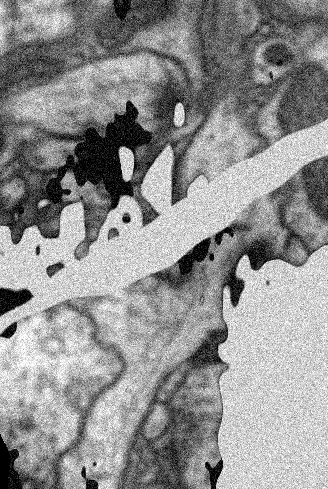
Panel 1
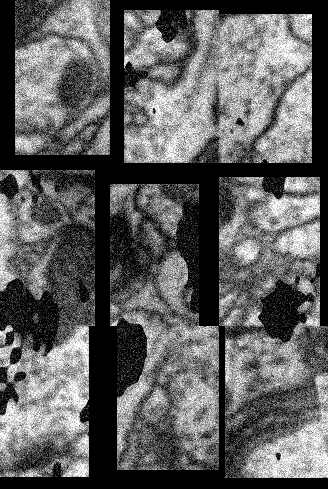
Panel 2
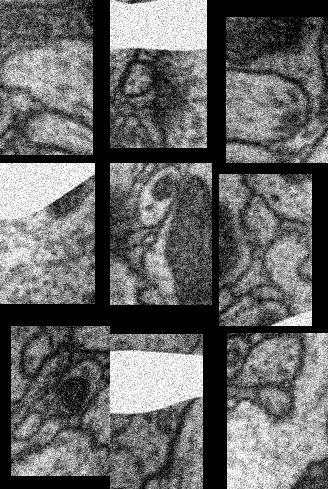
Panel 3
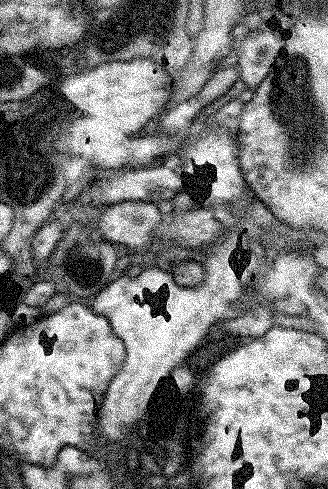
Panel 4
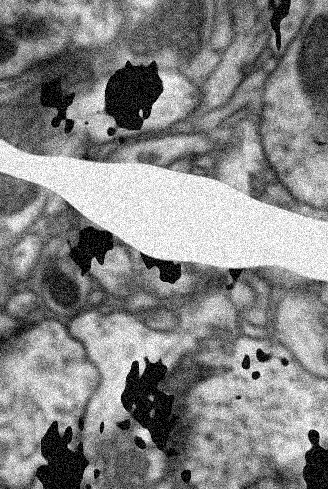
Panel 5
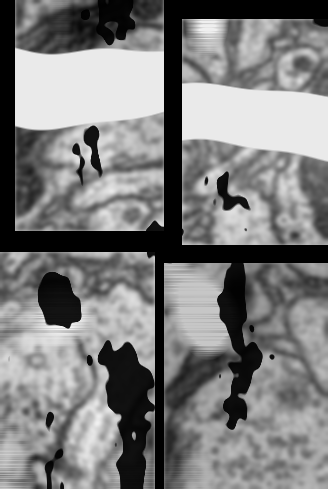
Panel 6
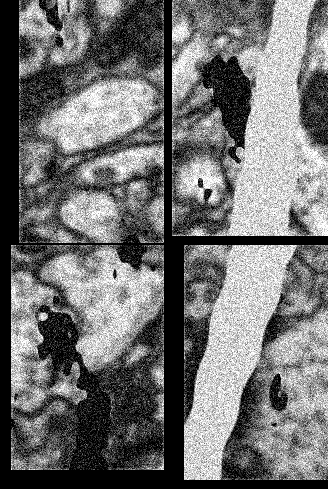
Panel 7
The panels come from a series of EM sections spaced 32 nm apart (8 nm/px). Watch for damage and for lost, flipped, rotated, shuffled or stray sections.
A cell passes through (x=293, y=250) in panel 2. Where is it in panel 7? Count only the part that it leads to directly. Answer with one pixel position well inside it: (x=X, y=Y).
(x=97, y=216)

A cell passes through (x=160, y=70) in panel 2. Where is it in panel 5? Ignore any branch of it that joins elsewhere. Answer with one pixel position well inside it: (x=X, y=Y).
(x=161, y=321)

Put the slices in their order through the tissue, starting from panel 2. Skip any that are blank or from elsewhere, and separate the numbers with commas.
2, 1, 3, 6, 4, 5, 7

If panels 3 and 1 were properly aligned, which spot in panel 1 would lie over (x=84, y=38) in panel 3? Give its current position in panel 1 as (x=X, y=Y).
(x=96, y=61)

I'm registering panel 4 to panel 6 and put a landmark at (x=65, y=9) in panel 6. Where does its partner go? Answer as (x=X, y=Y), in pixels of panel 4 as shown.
(x=28, y=47)

